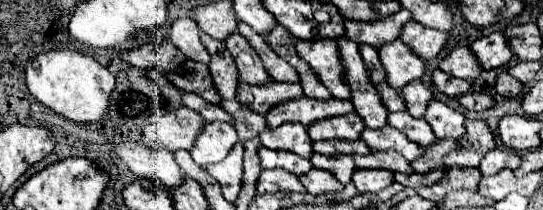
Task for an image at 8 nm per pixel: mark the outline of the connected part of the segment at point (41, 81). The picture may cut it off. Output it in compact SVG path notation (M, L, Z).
M58 48L58 50L36 54L32 60L26 62L24 72L26 72L26 86L30 94L44 106L52 108L54 112L84 124L92 124L108 118L108 100L112 96L116 80L94 58L88 58L74 50Z

